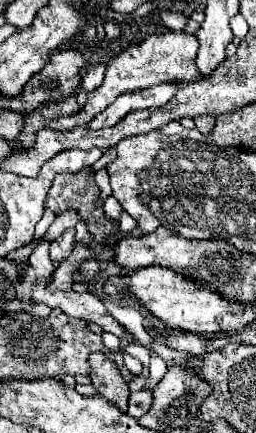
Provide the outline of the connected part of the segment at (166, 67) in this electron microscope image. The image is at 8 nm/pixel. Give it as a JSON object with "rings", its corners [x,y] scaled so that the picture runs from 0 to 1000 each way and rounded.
{"rings":[[[688,72],[578,81],[563,95],[492,109],[477,122],[445,127],[422,141],[414,178],[406,178],[398,196],[344,215],[344,233],[305,261],[258,266],[258,270],[219,270],[219,275],[188,279],[180,293],[211,298],[211,303],[273,303],[289,293],[352,284],[391,256],[406,256],[430,238],[445,238],[461,219],[516,215],[516,210],[539,210],[539,206],[570,206],[570,201],[594,201],[594,196],[633,196],[633,192],[781,187],[789,173],[766,155],[766,118],[773,118],[773,99],[766,99],[758,81],[688,76]]]}

